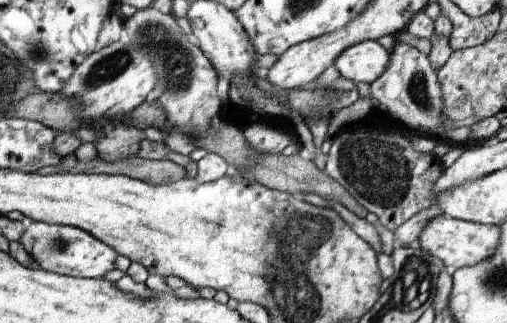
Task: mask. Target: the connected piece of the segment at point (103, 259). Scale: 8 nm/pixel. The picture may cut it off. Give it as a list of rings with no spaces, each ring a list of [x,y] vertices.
[[[32,220],[26,221],[25,225],[19,241],[39,264],[40,269],[71,277],[93,279],[102,279],[106,272],[115,269],[118,252],[84,229]]]

